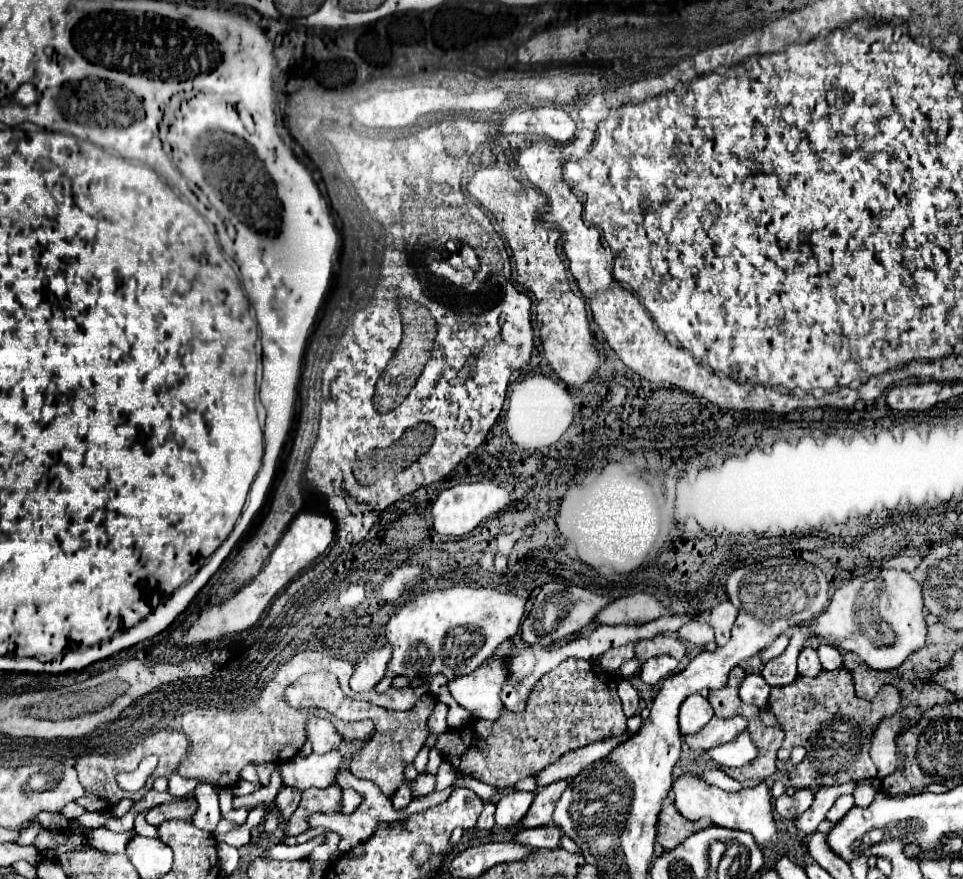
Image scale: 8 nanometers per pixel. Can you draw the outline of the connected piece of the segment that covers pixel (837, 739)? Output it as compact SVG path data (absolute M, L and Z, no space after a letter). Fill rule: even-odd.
M844 668L808 678L798 676L788 686L776 686L770 692L770 710L774 712L780 728L784 730L784 744L778 750L782 762L790 762L794 746L808 750L806 758L788 768L794 788L808 788L816 792L820 786L834 786L844 782L858 782L862 778L876 778L876 768L868 754L872 732L878 722L900 708L900 692L894 686L882 686L872 700L858 698L852 686L852 674Z

